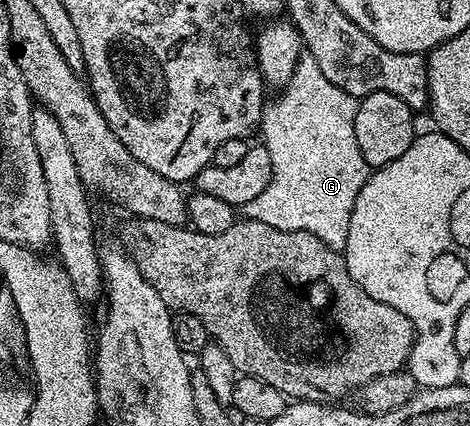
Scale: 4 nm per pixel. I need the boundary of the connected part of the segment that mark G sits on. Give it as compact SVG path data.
M306 50L301 51L294 66L292 76L283 85L280 97L265 107L258 125L262 147L270 154L272 181L254 198L242 206L243 219L266 222L278 230L309 232L314 238L322 238L326 246L335 252L343 253L346 234L350 230L350 214L358 198L358 190L368 181L370 169L362 150L358 150L358 138L354 138L354 118L356 117L357 97L346 94L322 74L318 62Z

